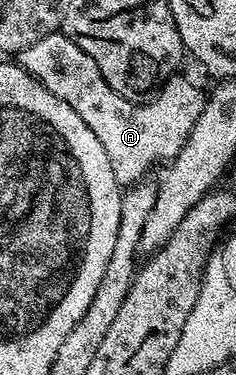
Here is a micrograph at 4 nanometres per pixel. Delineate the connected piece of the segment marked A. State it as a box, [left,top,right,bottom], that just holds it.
[16,30,206,189]

